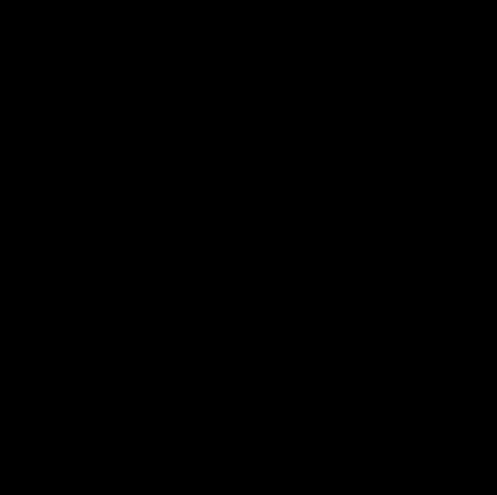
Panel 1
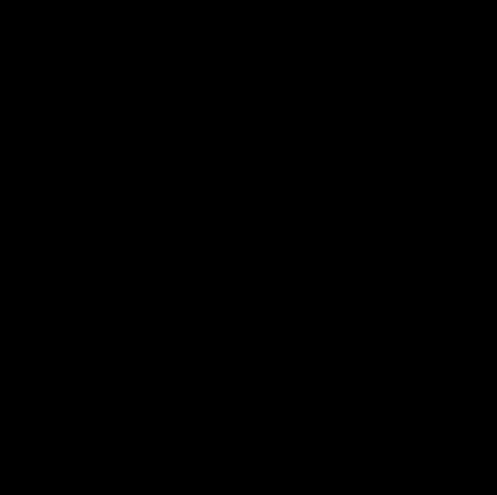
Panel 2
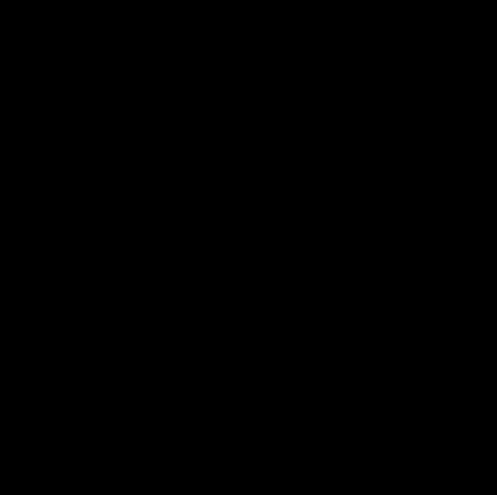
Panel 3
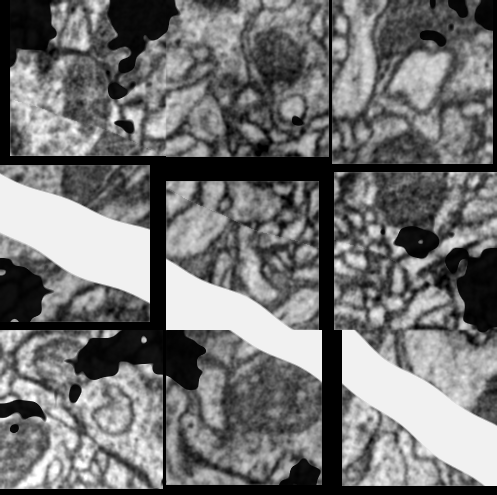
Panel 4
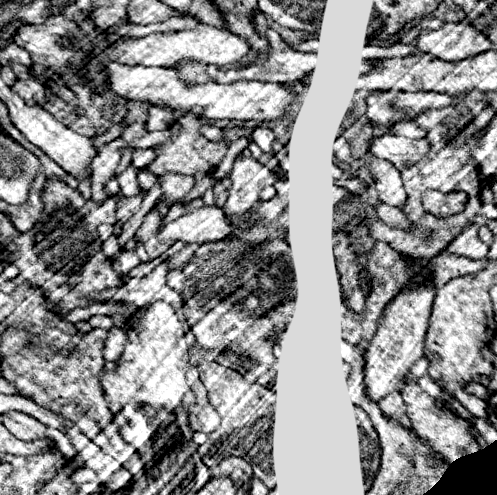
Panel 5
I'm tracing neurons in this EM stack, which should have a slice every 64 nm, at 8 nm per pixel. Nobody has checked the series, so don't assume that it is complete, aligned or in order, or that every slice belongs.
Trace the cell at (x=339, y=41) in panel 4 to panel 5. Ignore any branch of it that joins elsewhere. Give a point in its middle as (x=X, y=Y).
(x=31, y=92)

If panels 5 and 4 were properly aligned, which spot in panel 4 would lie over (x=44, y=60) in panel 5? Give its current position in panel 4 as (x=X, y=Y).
(x=304, y=36)

